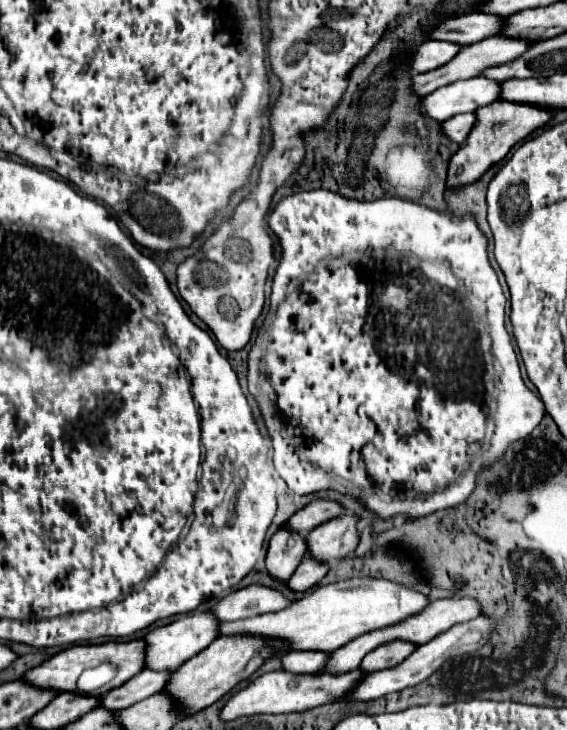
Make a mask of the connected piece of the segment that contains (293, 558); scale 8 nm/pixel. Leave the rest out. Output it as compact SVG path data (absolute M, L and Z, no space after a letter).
M279 528L269 540L265 568L277 582L287 582L305 552L307 548L303 546L303 538L299 538L299 534L285 534L285 530Z

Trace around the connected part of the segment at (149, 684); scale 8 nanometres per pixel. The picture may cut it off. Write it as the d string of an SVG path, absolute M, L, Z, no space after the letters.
M141 670L139 674L129 678L123 686L119 686L115 690L109 690L105 696L101 696L99 698L99 706L107 708L111 712L129 708L129 706L137 704L139 700L161 692L163 686L167 684L167 676L171 676L171 672Z

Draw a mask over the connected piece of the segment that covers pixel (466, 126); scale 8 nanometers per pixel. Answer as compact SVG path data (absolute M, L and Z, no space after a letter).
M459 114L455 118L449 118L441 124L443 136L447 136L455 144L463 144L465 138L471 132L471 126L475 124L475 114Z

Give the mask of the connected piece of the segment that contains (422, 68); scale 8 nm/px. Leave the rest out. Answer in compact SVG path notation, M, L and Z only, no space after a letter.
M429 40L429 42L415 46L413 56L405 64L407 64L407 68L417 70L417 72L429 72L433 68L443 66L443 62L449 62L459 52L459 48L461 46L455 46L451 42Z

